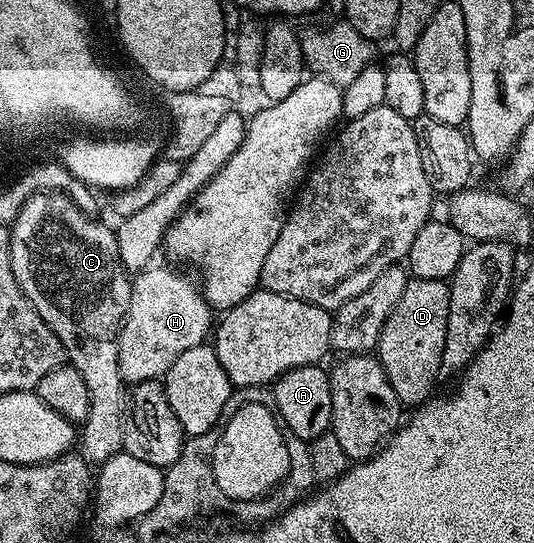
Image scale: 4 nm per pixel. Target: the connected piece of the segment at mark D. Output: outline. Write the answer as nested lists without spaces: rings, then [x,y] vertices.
[[[410,279],[387,322],[383,322],[375,355],[387,374],[387,382],[391,382],[391,390],[395,390],[402,405],[424,404],[434,395],[433,387],[439,384],[440,359],[447,335],[448,298],[446,281]]]

